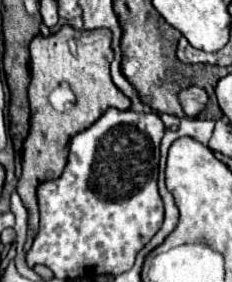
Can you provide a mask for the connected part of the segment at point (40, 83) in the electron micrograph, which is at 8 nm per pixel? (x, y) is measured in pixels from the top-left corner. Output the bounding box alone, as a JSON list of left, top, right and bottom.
[17,25,131,245]

